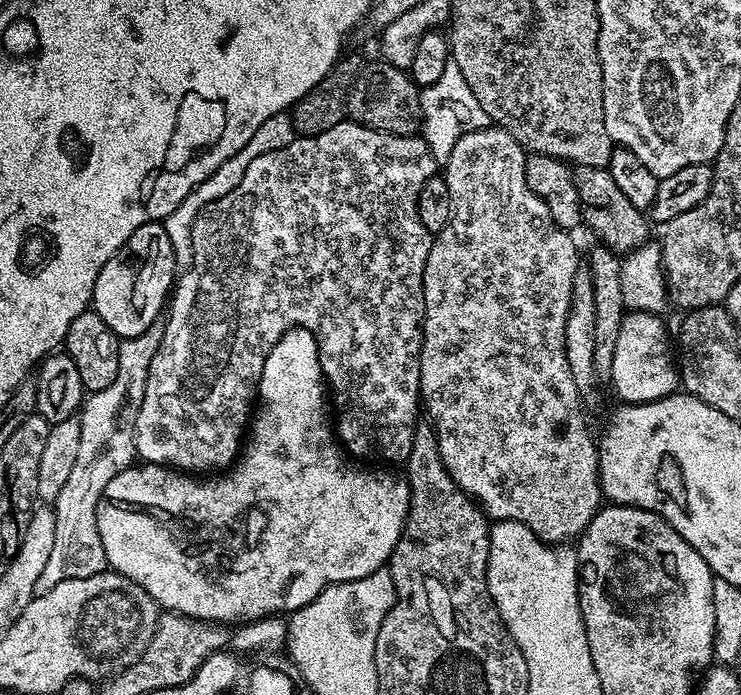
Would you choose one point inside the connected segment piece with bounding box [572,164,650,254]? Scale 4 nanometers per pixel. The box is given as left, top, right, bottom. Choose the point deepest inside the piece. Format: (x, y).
(620, 226)

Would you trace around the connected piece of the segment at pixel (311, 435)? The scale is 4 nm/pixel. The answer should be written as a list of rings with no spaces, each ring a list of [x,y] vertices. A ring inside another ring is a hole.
[[[291,328],[286,330],[286,334],[282,334],[282,338],[278,338],[266,358],[266,366],[262,366],[258,403],[255,405],[242,451],[230,470],[211,478],[197,478],[162,464],[140,462],[122,470],[122,474],[110,478],[110,486],[106,486],[98,502],[98,534],[102,538],[102,550],[106,550],[108,568],[142,586],[142,590],[146,590],[146,594],[150,594],[150,598],[154,598],[161,609],[179,612],[181,616],[189,616],[195,620],[210,620],[236,626],[241,622],[262,619],[264,616],[291,614],[318,598],[318,594],[322,594],[322,590],[326,590],[331,584],[366,578],[366,574],[374,574],[374,570],[385,567],[392,559],[392,551],[408,517],[410,486],[403,475],[379,472],[376,468],[379,467],[365,466],[357,462],[342,447],[330,419],[330,396],[326,391],[320,351],[314,334],[310,334],[310,330],[305,328]]]

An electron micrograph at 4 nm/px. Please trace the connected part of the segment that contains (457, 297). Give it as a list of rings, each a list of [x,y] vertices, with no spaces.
[[[489,126],[482,130],[474,130],[470,134],[462,134],[462,138],[458,138],[458,142],[454,146],[454,150],[450,150],[450,158],[443,165],[442,175],[446,183],[450,186],[450,198],[452,199],[452,217],[450,222],[440,232],[435,233],[432,245],[430,246],[430,254],[426,258],[426,270],[424,271],[424,326],[420,337],[420,398],[422,401],[422,412],[426,415],[427,423],[431,424],[432,431],[436,433],[436,441],[438,442],[438,450],[442,454],[442,462],[446,466],[446,470],[454,478],[454,482],[468,496],[471,496],[477,504],[484,510],[485,516],[489,521],[497,520],[513,520],[514,522],[522,522],[536,537],[543,540],[546,544],[553,546],[563,545],[565,542],[572,542],[579,537],[584,531],[584,527],[588,525],[596,517],[596,513],[602,507],[602,493],[600,490],[600,450],[597,441],[592,440],[592,436],[588,433],[588,428],[584,425],[584,416],[580,413],[580,403],[582,397],[578,386],[574,386],[574,377],[570,374],[570,366],[566,366],[566,316],[570,310],[570,296],[574,290],[574,274],[578,267],[576,261],[576,244],[571,240],[569,233],[565,229],[560,228],[554,222],[554,218],[550,218],[550,210],[548,203],[542,198],[538,198],[538,194],[534,194],[534,190],[530,190],[530,186],[526,184],[526,149],[519,144],[514,137],[507,132],[505,128],[497,128]]]

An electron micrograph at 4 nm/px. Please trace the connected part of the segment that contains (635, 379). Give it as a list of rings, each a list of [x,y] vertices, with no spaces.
[[[629,311],[625,315],[624,321],[622,322],[622,330],[618,330],[618,338],[620,339],[614,346],[614,364],[612,377],[610,379],[611,386],[616,387],[616,392],[621,396],[621,401],[624,404],[649,404],[655,400],[661,400],[663,396],[671,396],[673,392],[677,391],[678,385],[680,384],[680,373],[678,371],[677,361],[674,359],[674,348],[668,345],[668,328],[660,321],[661,317],[655,312],[634,312]]]

